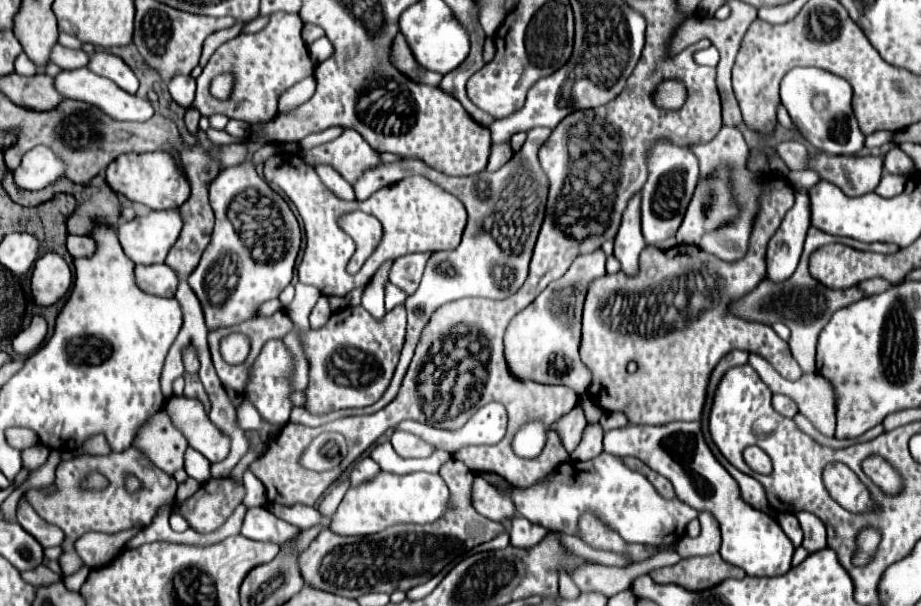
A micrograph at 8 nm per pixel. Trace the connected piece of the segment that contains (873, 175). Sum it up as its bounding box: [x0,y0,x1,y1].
[809,153,883,197]

